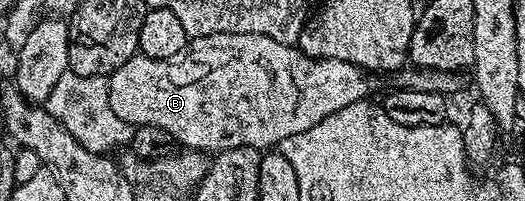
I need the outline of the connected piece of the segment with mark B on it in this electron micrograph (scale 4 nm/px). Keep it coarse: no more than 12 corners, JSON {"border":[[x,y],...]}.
{"border":[[267,35],[186,40],[108,76],[178,146],[265,151],[380,76]]}

